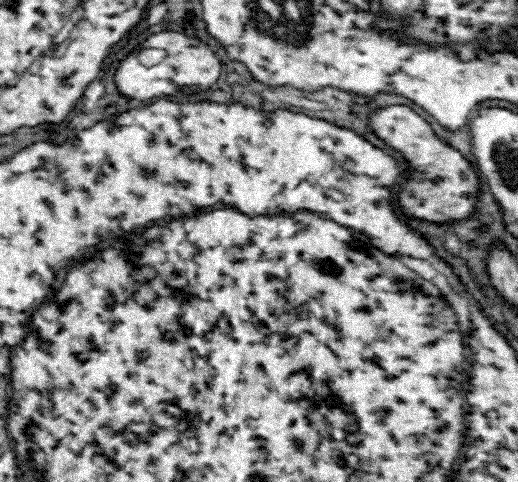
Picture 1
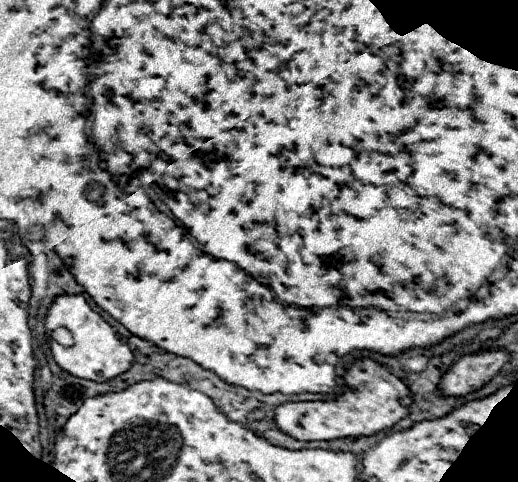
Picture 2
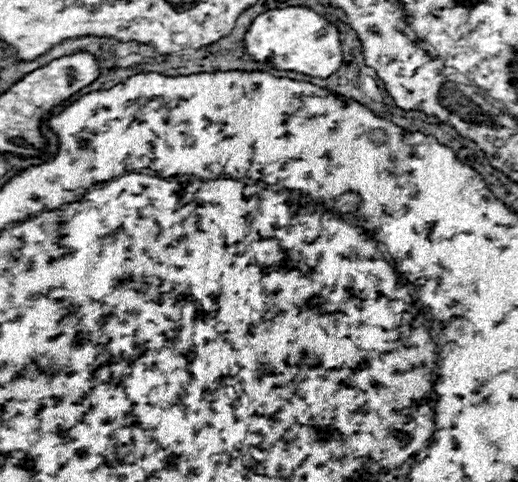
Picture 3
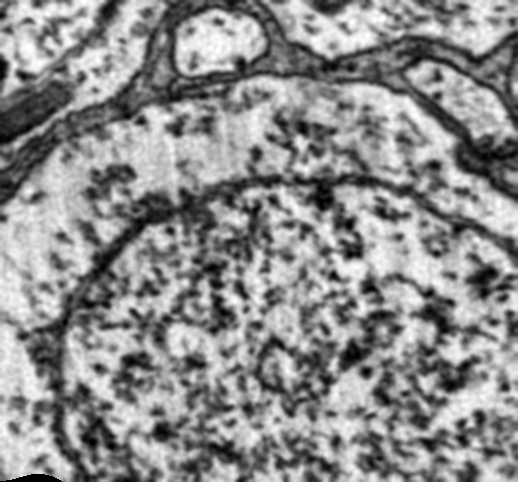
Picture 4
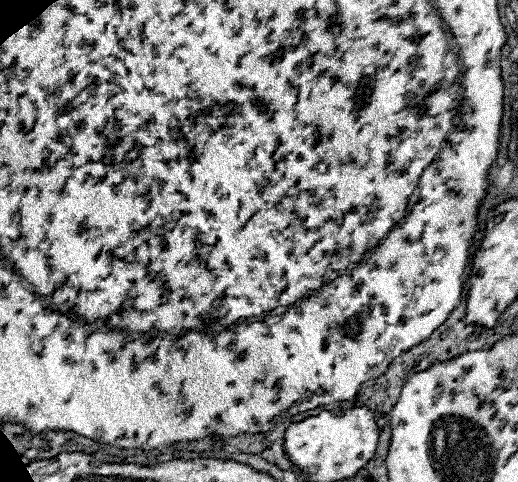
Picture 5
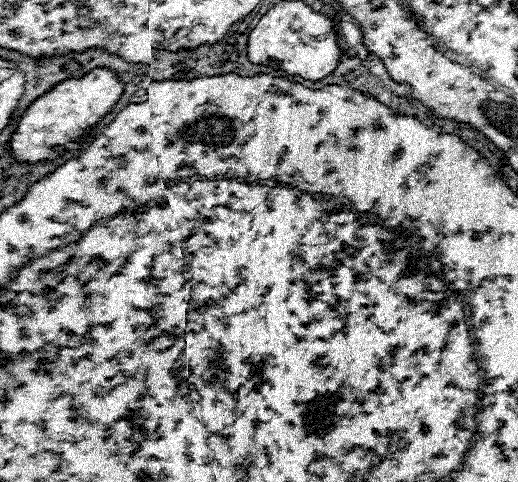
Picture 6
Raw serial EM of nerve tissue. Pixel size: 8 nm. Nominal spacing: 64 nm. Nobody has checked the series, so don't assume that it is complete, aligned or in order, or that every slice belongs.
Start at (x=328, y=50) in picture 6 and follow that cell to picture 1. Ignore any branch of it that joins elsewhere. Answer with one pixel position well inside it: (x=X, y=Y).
(x=190, y=67)

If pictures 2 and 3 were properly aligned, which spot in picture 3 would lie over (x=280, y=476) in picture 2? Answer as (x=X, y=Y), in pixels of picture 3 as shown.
(x=63, y=17)

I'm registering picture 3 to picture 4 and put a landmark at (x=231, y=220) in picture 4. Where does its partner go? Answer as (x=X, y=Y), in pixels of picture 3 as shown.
(x=272, y=216)

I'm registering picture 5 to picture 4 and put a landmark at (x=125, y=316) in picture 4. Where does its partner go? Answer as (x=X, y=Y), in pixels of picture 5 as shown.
(x=99, y=267)

